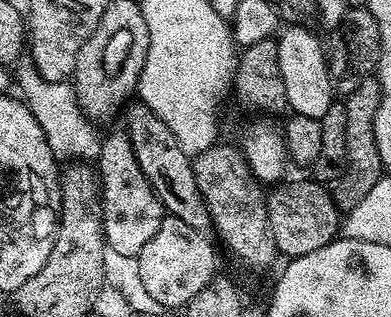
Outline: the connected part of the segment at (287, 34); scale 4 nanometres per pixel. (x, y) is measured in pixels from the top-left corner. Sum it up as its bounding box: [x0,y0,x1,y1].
[277,26,336,121]

